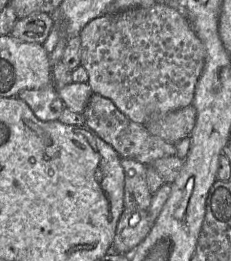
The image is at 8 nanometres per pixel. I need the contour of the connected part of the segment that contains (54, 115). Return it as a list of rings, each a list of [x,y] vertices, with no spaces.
[[[54,83],[40,89],[25,90],[17,95],[41,121],[59,120],[65,105]]]

